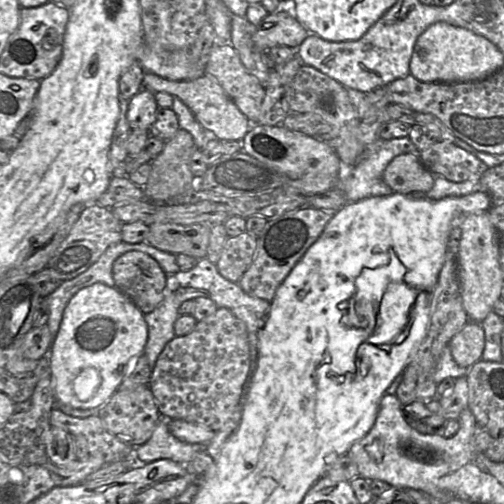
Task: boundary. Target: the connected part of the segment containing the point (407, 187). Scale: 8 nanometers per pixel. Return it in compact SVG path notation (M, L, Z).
M418 154L396 156L384 170L383 180L393 192L403 195L426 193L434 184L433 174L423 165Z

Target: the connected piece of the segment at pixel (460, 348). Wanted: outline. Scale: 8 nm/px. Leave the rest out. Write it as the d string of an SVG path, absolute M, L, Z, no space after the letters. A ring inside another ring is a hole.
M468 321L449 342L454 361L469 369L481 359L485 345L484 331L480 323Z

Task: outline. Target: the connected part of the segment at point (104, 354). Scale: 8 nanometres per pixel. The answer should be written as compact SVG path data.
M95 283L79 290L67 304L60 328L48 352L53 395L58 404L75 409L99 409L120 387L130 363L144 353L148 327L144 314L116 287Z

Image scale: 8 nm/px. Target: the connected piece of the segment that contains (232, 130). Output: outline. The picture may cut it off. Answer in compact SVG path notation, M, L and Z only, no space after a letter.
M146 72L143 88L154 93L166 92L178 97L190 109L197 122L209 134L220 141L241 141L253 125L225 93L215 78L204 74L194 80L171 81Z

